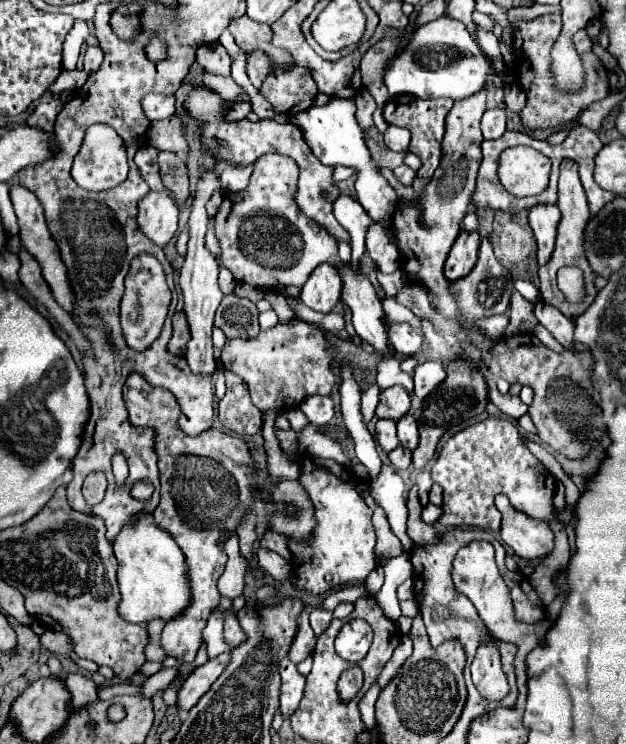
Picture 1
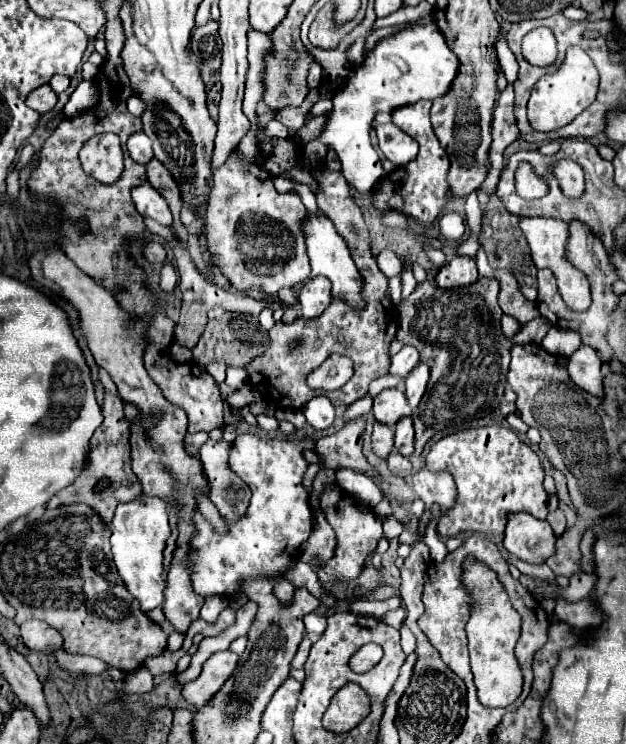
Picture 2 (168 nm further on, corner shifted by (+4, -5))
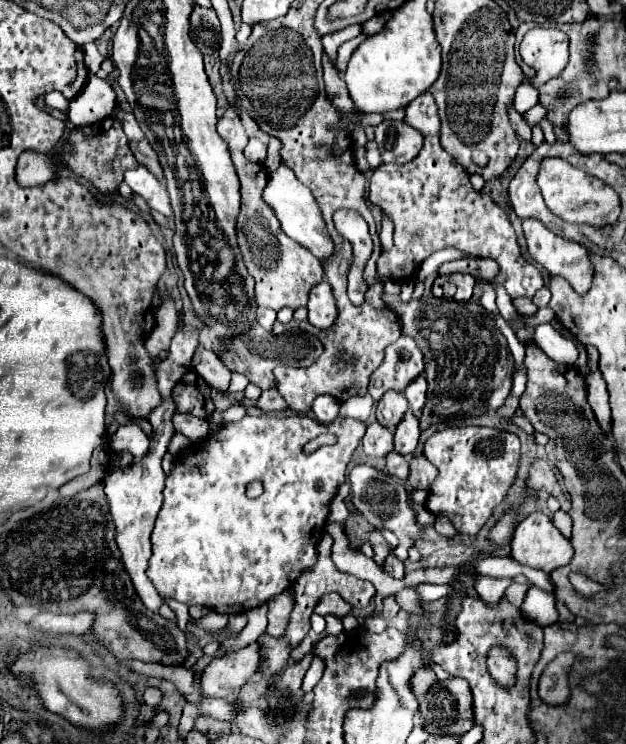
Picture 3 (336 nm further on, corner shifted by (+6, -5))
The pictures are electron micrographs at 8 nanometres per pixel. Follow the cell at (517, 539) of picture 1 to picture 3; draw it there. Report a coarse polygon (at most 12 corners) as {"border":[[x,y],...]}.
{"border":[[531,513],[515,529],[511,557],[551,573],[573,547],[551,517]]}

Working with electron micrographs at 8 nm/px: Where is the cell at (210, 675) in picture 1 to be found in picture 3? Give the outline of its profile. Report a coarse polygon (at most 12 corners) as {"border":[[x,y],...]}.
{"border":[[259,643],[217,655],[201,691],[227,699],[261,667]]}

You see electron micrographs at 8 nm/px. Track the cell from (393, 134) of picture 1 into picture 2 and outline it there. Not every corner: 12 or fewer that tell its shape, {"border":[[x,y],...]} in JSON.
{"border":[[393,123],[377,125],[379,149],[397,167],[419,145]]}

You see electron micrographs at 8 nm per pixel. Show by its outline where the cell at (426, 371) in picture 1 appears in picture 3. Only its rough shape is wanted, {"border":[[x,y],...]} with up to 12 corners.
{"border":[[423,375],[403,391],[411,411],[419,413],[425,405],[427,381]]}

